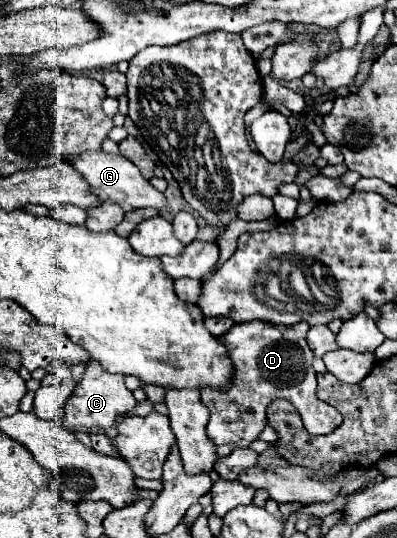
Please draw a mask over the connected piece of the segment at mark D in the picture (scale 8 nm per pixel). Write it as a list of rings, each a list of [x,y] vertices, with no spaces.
[[[267,322],[235,324],[221,342],[227,346],[235,364],[235,376],[229,392],[217,392],[211,388],[201,390],[201,400],[211,408],[209,436],[217,446],[217,454],[227,456],[231,450],[247,448],[265,428],[265,410],[277,400],[285,398],[293,402],[303,416],[305,428],[311,434],[327,434],[341,426],[341,414],[315,398],[315,370],[311,366],[313,354],[305,342],[309,324],[299,322],[295,326],[271,326]]]

